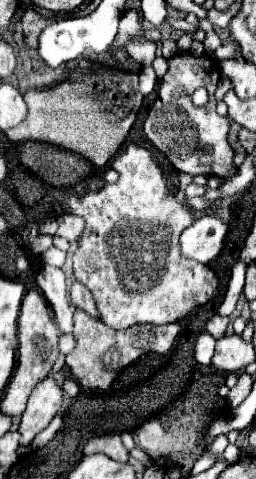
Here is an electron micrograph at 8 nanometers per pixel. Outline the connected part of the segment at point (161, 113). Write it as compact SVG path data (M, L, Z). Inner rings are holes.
M179 52L169 60L169 66L169 72L159 82L161 86L157 100L145 118L145 136L171 160L179 172L187 172L191 176L221 176L225 180L231 180L237 174L237 168L233 164L235 152L227 138L231 122L229 118L223 118L215 112L215 90L221 80L217 62L213 62L207 54L195 58L191 52ZM199 86L205 86L209 90L209 102L203 108L193 108L189 104L189 94Z

